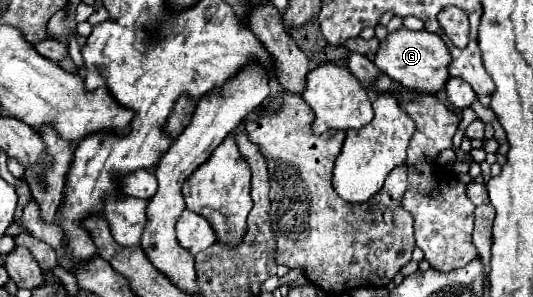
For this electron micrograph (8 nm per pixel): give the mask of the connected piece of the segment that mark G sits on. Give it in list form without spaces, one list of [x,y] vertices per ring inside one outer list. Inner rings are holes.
[[[406,27],[398,29],[394,33],[388,33],[388,37],[384,41],[380,41],[378,53],[374,57],[374,65],[382,73],[392,77],[406,89],[424,91],[424,93],[436,93],[446,85],[446,81],[450,77],[448,63],[450,63],[450,53],[438,33],[430,33],[426,29],[410,31]]]

